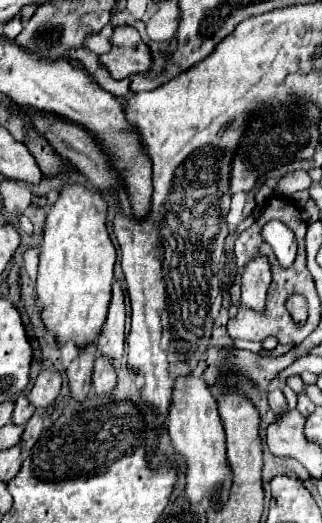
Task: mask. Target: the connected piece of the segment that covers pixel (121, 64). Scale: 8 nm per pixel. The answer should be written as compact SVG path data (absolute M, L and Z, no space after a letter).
M116 26L114 38L110 38L112 50L100 54L100 64L106 66L114 80L122 80L134 72L146 72L152 66L148 46L132 26Z

